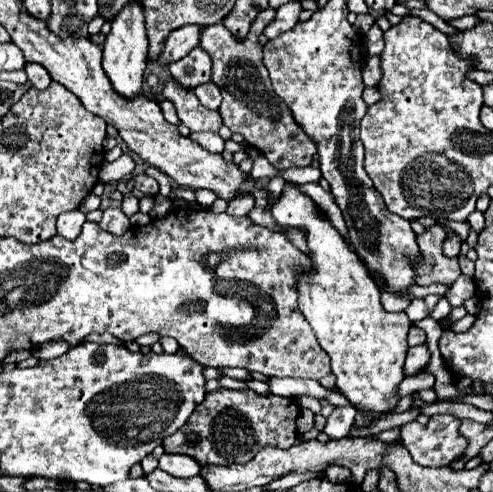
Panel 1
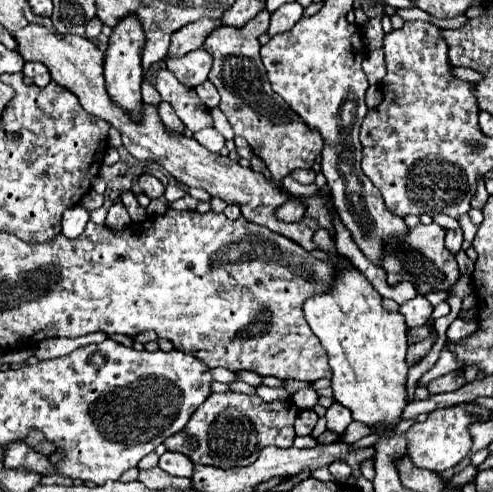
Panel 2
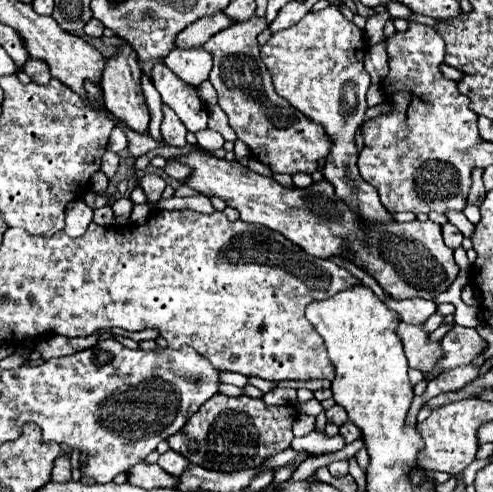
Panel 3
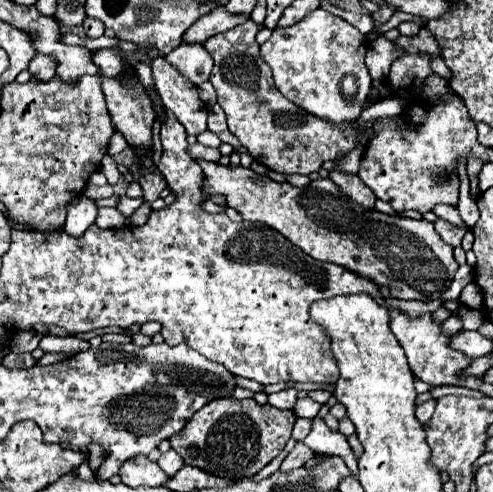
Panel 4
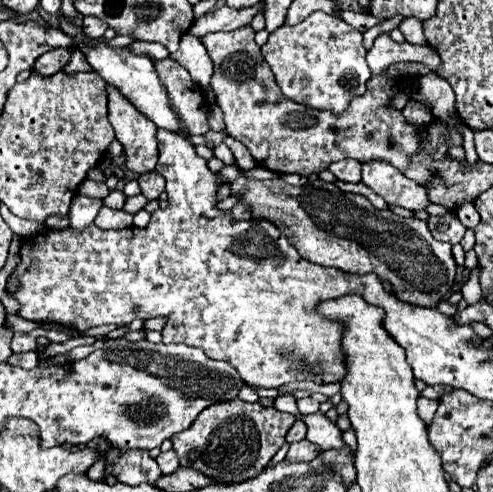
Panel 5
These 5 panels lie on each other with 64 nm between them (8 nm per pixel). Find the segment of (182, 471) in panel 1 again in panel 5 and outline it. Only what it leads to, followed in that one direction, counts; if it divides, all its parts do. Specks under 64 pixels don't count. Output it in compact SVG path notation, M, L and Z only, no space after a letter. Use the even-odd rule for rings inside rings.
M172 450L162 452L162 454L156 458L156 462L158 462L158 466L160 466L162 474L172 474L172 472L176 472L176 468L180 468L178 456L176 456Z

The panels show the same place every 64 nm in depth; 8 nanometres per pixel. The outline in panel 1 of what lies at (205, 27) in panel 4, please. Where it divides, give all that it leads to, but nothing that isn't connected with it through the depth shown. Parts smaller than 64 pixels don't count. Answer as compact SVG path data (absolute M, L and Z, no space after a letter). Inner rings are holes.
M186 26L186 28L170 32L166 42L164 42L164 50L160 52L156 62L160 66L168 66L170 62L176 62L176 60L184 58L192 48L198 46L200 30L202 30L200 26Z

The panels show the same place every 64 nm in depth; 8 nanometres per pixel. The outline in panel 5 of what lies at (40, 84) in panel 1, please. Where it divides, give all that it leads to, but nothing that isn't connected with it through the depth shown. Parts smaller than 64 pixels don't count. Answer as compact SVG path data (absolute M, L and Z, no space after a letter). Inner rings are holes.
M54 48L52 52L44 52L36 62L32 72L40 74L40 76L52 76L56 74L62 66L66 66L70 58L70 48Z

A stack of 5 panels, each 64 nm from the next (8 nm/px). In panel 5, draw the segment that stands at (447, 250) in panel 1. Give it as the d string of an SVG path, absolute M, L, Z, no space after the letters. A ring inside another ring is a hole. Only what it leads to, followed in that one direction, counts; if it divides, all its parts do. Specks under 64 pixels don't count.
M454 214L430 216L428 228L430 228L432 236L436 236L436 240L442 240L448 244L458 244L466 232L464 224Z

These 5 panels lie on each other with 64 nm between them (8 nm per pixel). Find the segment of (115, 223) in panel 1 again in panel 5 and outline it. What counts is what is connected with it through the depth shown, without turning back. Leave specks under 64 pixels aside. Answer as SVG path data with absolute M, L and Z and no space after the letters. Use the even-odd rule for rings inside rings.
M138 194L138 196L132 196L132 198L126 198L126 204L124 204L124 212L128 212L128 214L136 214L138 210L142 210L144 206L148 204L148 200L142 196L142 194Z

